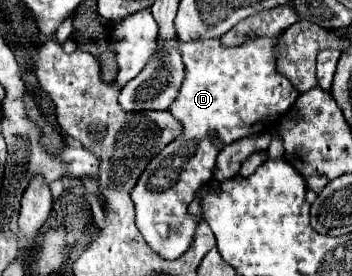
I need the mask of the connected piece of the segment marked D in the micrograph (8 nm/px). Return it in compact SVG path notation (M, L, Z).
M252 38L232 48L220 40L178 44L186 76L168 112L182 122L184 132L150 160L136 190L132 190L136 226L148 246L164 260L180 258L194 242L198 218L190 216L188 204L194 200L196 188L212 180L214 162L220 152L212 136L232 144L254 134L256 122L258 132L266 132L296 102L300 92L276 70L276 42L276 38Z

